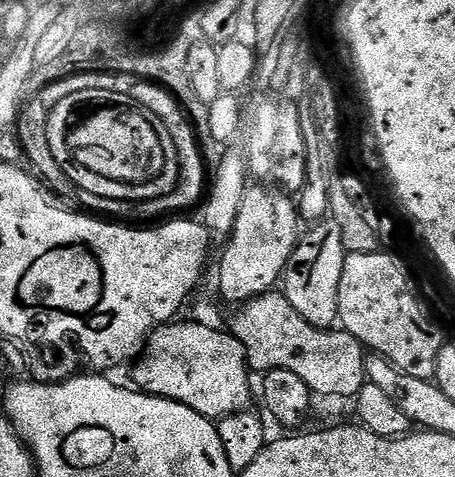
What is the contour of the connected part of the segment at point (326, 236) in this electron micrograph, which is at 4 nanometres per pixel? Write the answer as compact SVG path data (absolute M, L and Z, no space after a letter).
M331 218L313 223L312 228L303 233L288 267L282 277L282 295L316 328L331 329L340 319L338 314L338 286L342 282L342 266L345 250L342 242L342 230Z

